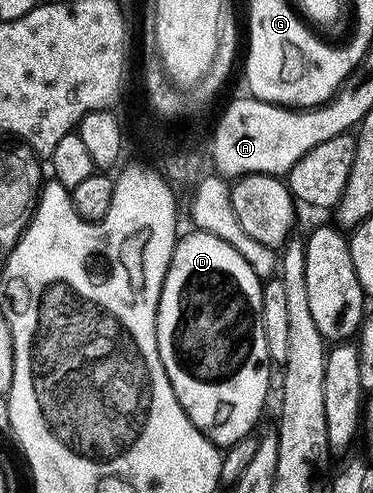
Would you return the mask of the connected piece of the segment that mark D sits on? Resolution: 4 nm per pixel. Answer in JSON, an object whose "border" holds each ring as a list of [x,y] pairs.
{"border":[[[196,231],[178,244],[167,279],[163,283],[163,295],[157,308],[157,338],[159,359],[167,367],[167,379],[175,387],[175,395],[187,411],[191,423],[199,427],[205,438],[222,451],[228,451],[245,438],[254,436],[253,428],[265,413],[269,401],[269,388],[273,385],[273,373],[267,347],[267,335],[263,323],[262,278],[250,267],[247,259],[235,251],[223,239]]]}

